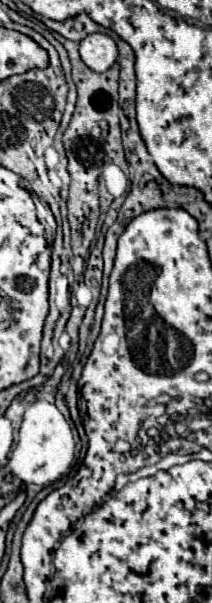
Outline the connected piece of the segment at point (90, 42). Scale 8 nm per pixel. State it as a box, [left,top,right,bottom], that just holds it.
[80,34,118,72]

